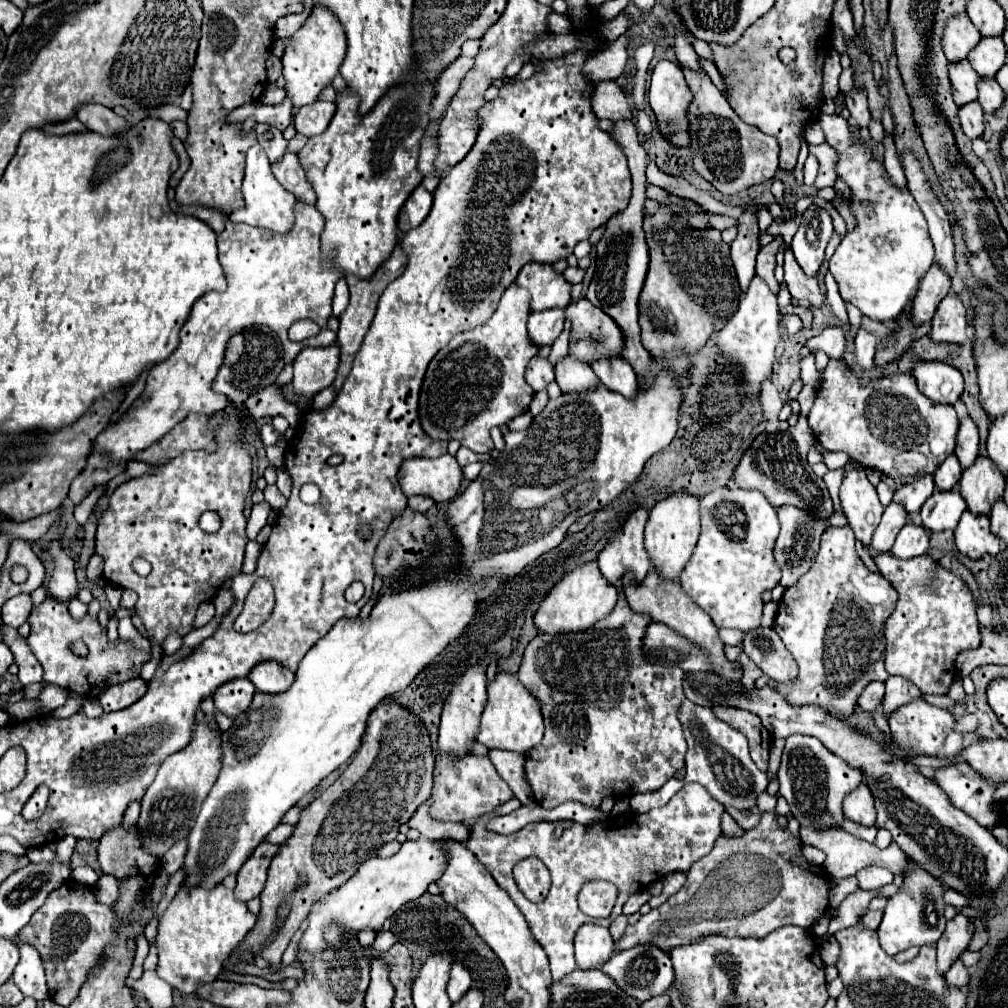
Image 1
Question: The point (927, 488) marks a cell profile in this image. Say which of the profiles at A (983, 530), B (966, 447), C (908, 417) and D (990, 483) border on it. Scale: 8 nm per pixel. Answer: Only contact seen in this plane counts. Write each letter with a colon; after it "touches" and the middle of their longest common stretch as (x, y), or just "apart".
A: apart
B: apart
C: touches (916, 479)
D: apart

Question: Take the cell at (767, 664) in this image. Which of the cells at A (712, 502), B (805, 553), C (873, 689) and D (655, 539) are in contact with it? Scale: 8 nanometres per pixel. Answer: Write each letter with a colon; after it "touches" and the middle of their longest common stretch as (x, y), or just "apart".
A: touches (752, 629)
B: apart
C: apart
D: apart

